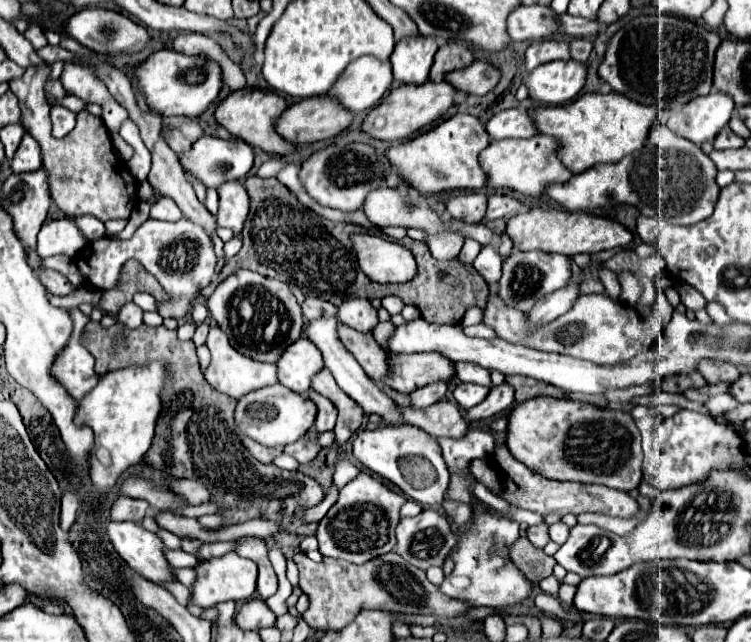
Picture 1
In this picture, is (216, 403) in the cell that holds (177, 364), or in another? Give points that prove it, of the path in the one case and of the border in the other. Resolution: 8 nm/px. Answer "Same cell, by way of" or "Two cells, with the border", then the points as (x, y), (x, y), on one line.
Same cell, by way of (194, 385)

